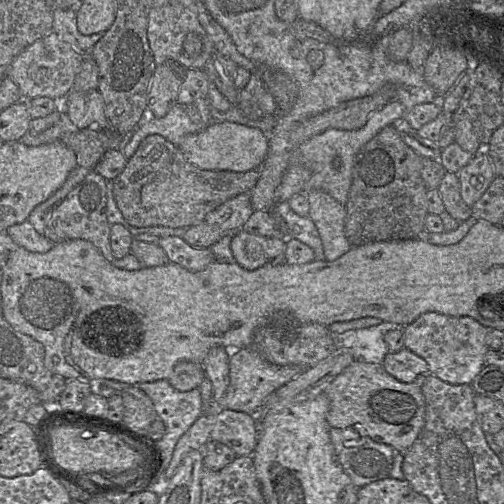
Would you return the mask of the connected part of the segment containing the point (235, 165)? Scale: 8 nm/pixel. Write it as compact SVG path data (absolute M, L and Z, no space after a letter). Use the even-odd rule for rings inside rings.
M231 121L212 122L198 133L186 135L177 146L185 159L205 170L246 172L261 168L268 153L266 134L258 128Z

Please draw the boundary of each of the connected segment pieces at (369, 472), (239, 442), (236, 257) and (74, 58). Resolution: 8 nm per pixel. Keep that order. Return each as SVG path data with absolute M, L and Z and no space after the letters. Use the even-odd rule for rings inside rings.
M329 428L337 461L357 487L389 477L395 450L369 438L362 428Z
M216 408L216 421L210 440L224 443L237 456L252 456L258 438L258 422L255 415Z
M238 230L232 234L230 248L233 261L246 270L255 270L266 264L277 265L284 262L286 239Z
M51 32L22 50L12 61L7 76L18 85L22 99L49 97L61 101L72 90L83 60L84 53Z

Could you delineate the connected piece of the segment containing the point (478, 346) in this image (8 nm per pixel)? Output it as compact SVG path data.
M426 312L414 322L402 328L404 348L421 357L428 365L429 373L443 382L453 385L470 385L485 366L484 357L488 351L486 337L490 331L470 317L452 317L437 312Z

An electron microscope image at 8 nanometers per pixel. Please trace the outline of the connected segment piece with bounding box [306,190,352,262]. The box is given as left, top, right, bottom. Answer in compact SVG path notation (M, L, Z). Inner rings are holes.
M311 190L306 197L309 203L308 217L319 233L325 260L335 261L352 247L345 236L345 205L321 190Z

